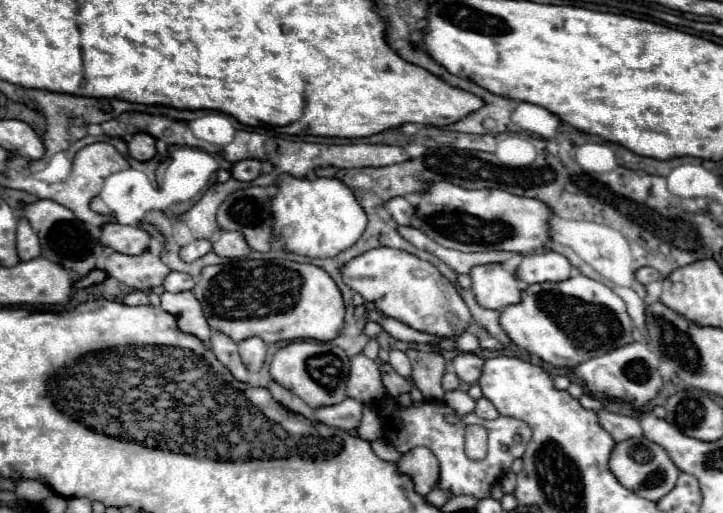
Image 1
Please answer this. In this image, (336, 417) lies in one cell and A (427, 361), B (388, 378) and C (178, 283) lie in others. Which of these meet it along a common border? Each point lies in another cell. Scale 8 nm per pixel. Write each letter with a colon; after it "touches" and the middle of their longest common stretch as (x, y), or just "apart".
A: apart
B: apart
C: apart

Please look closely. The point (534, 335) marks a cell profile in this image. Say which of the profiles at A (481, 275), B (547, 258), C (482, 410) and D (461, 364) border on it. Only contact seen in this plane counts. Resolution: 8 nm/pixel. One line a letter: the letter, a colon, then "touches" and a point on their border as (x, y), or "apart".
A: touches (517, 302)
B: touches (550, 281)
C: apart
D: apart

